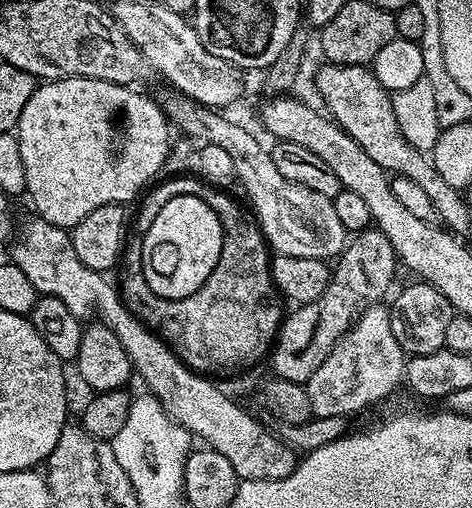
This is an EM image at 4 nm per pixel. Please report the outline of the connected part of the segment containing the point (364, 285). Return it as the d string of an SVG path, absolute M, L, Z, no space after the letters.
M370 228L354 233L348 239L345 249L335 258L323 296L319 296L319 300L314 302L290 309L293 311L284 315L271 347L272 373L283 380L302 384L308 382L311 376L315 376L319 364L323 364L323 360L331 356L335 344L353 325L355 315L368 306L378 305L382 301L381 297L389 289L394 289L393 277L397 270L399 271L397 253L391 248L391 240L387 240L383 232Z

